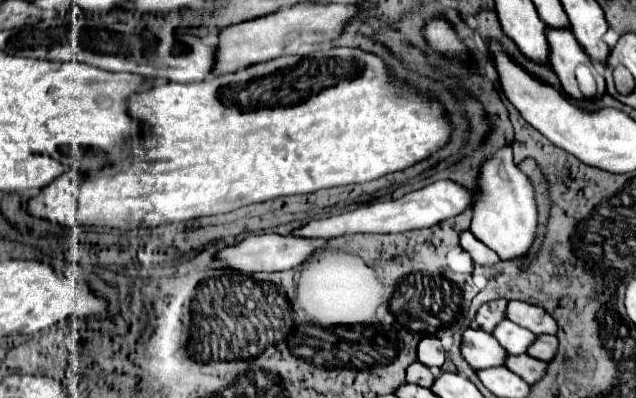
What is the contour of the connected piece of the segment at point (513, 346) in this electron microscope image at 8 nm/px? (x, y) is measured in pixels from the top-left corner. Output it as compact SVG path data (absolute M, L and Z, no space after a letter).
M505 319L501 321L495 331L493 331L493 337L501 343L501 347L509 353L509 355L521 355L521 353L527 353L529 345L533 345L533 339L537 339L535 333L531 333L529 329L525 327L519 327L517 323Z

